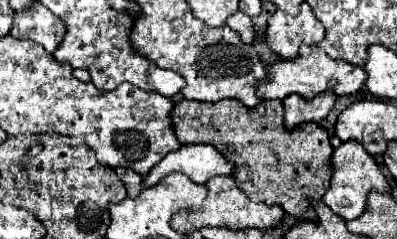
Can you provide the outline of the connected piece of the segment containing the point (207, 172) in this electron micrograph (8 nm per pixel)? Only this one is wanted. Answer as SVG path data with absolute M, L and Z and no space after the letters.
M183 145L179 151L169 153L161 159L147 177L143 177L145 187L157 185L165 175L181 171L193 183L207 183L217 175L231 175L233 163L227 161L213 145Z

